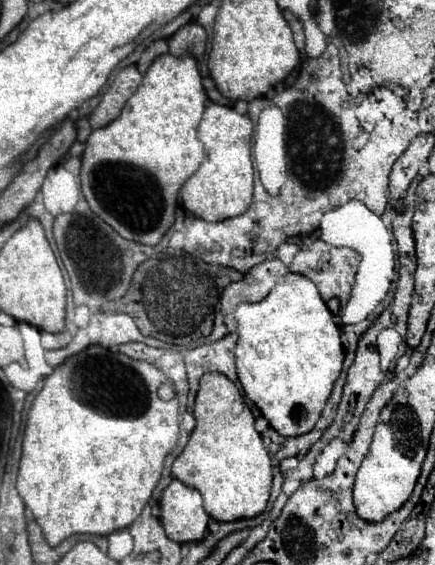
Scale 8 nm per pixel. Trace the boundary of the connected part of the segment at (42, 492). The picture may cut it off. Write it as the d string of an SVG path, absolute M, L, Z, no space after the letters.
M90 347L56 367L32 403L16 487L52 547L72 535L110 535L130 527L160 481L164 459L178 443L178 399L162 401L156 391L168 381L166 375L150 363L140 363L144 361Z

